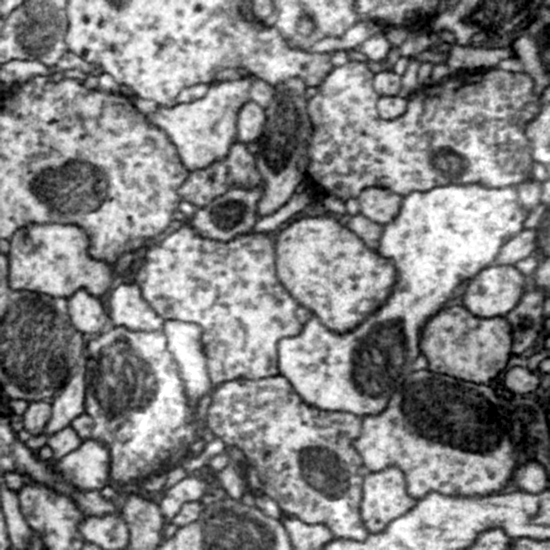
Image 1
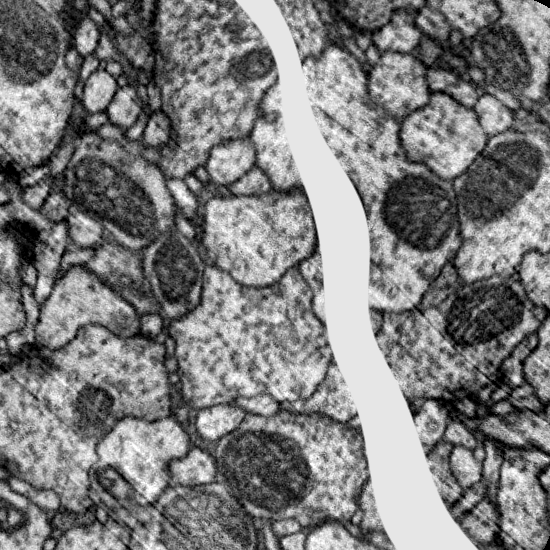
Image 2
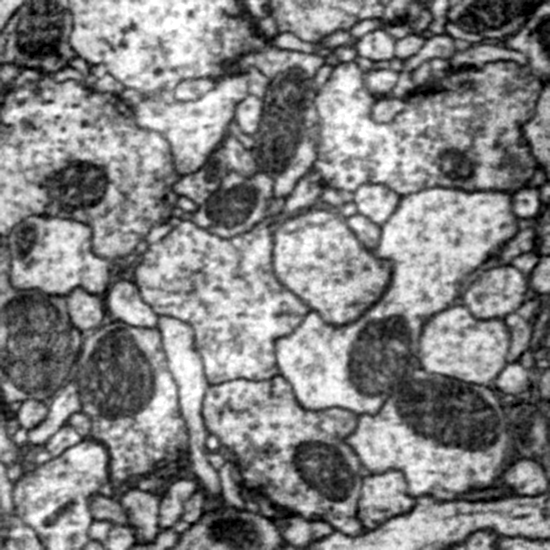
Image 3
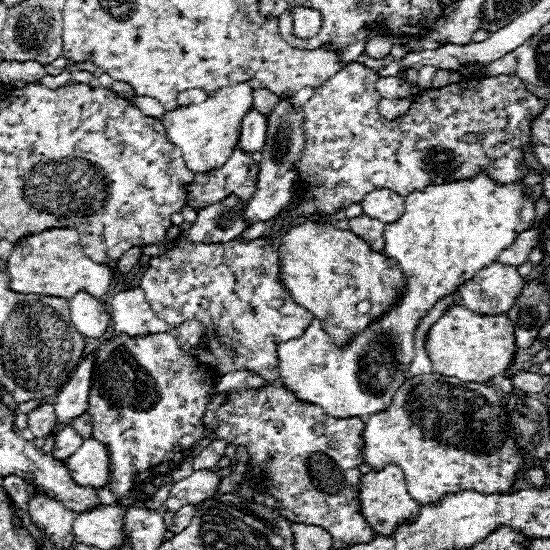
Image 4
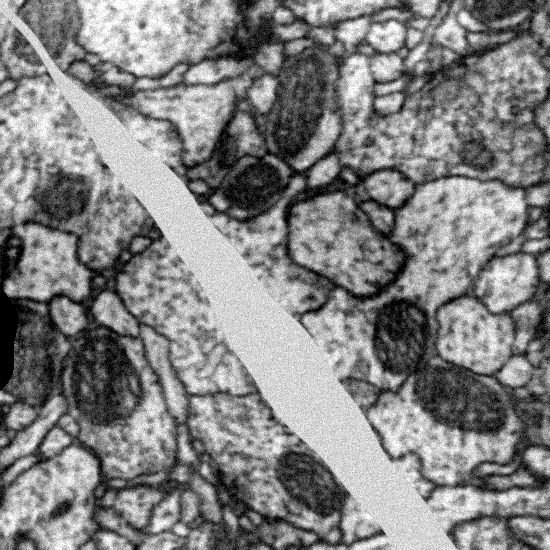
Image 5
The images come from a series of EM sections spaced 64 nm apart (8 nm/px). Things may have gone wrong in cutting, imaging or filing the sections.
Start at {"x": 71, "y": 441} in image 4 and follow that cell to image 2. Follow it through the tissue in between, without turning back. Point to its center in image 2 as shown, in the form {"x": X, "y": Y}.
{"x": 295, "y": 545}

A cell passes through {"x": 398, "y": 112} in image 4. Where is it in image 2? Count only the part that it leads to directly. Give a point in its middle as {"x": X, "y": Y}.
{"x": 156, "y": 133}

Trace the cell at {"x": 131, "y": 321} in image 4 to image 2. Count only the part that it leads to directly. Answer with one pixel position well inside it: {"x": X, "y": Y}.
{"x": 212, "y": 424}

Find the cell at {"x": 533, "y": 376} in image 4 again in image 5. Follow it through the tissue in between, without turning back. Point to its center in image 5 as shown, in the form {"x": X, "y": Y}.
{"x": 518, "y": 374}

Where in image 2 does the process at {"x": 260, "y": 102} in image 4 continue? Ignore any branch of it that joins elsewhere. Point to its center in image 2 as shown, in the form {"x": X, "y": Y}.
{"x": 56, "y": 208}

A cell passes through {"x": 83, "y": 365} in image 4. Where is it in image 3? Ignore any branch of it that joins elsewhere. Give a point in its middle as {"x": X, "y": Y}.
{"x": 61, "y": 409}

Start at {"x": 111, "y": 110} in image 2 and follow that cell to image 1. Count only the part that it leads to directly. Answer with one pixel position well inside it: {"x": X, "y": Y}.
{"x": 386, "y": 84}

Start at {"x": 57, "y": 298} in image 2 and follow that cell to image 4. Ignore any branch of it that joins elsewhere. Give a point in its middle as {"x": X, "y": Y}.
{"x": 207, "y": 133}

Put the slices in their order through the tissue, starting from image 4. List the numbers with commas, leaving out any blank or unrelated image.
4, 1, 3, 5, 2

